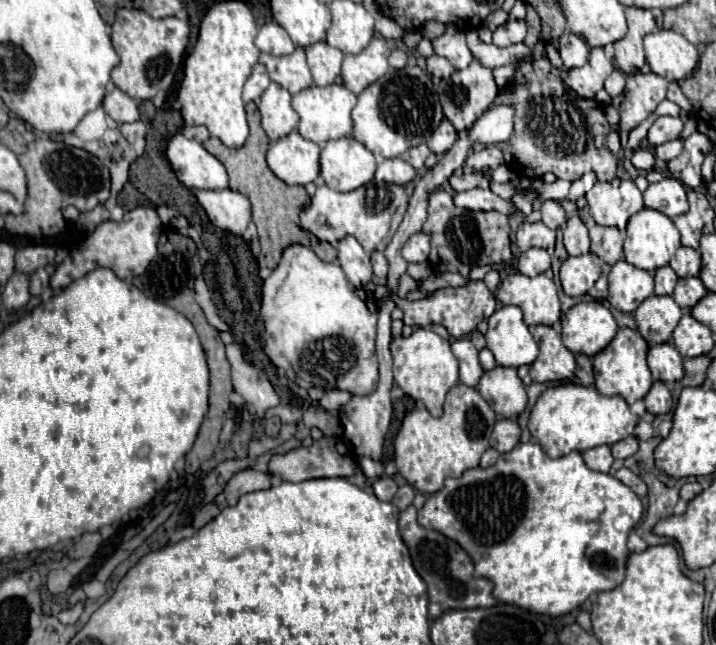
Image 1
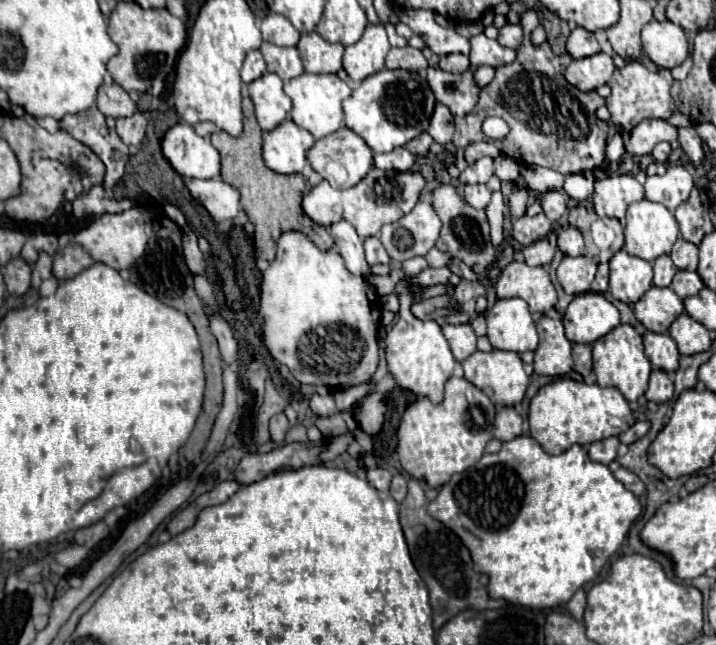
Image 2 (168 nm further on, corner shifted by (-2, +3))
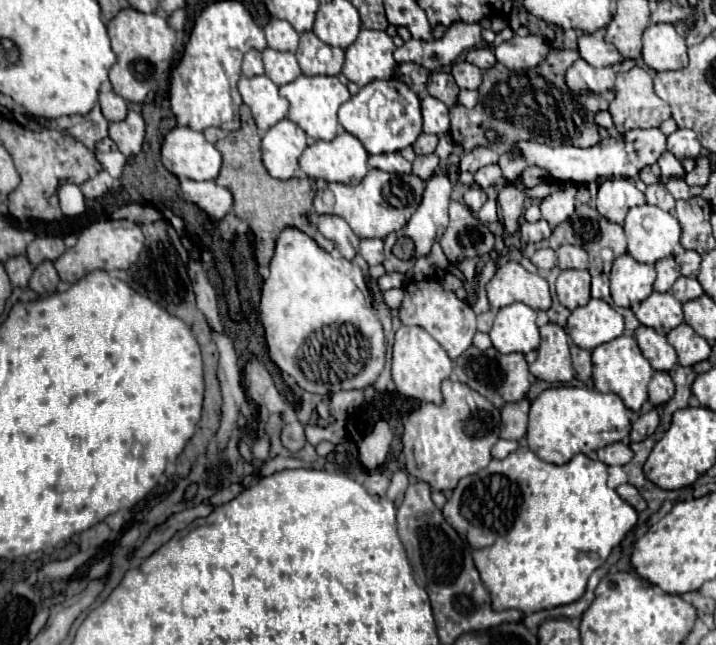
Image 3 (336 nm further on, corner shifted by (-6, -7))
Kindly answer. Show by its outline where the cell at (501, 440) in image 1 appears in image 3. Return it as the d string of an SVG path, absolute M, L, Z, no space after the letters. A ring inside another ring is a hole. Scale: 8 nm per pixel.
M506 403L502 407L502 439L524 439L528 427L528 415L520 411L518 403Z

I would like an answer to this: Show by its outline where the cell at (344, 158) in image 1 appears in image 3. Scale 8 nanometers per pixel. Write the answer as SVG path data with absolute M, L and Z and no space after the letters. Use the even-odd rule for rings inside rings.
M340 131L332 141L310 141L310 145L304 149L304 155L300 157L300 169L310 179L326 179L328 183L356 185L368 173L368 151L352 133Z

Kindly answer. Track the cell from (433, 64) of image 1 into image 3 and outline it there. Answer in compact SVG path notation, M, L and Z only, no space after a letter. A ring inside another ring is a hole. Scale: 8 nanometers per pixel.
M456 61L452 65L452 75L454 75L460 89L474 91L482 83L482 69L478 69L476 65L472 65L468 61Z

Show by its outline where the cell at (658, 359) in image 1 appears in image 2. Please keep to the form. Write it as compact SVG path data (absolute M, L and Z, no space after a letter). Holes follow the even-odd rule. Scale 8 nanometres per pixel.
M646 331L644 347L646 347L648 361L652 363L652 369L666 371L668 375L676 373L680 353L678 353L678 347L676 347L676 343L672 341L670 335Z

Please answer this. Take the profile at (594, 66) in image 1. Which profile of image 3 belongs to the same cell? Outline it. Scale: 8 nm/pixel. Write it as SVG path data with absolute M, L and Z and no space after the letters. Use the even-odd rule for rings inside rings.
M578 59L572 63L572 67L566 71L566 85L574 93L604 93L608 89L614 89L614 71L612 67L592 67L584 59Z

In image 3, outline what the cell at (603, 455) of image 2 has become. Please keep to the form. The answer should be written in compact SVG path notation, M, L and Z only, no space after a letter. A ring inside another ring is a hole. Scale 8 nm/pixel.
M612 443L604 449L598 449L598 459L606 465L626 465L632 459L632 449L626 443Z

